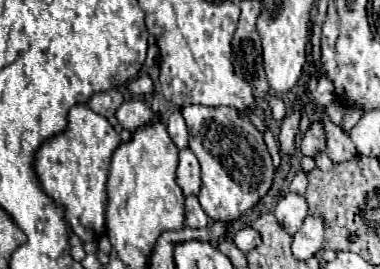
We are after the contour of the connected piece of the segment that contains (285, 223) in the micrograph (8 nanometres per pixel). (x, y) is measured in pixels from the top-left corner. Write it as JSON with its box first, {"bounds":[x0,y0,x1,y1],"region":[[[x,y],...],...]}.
{"bounds":[274,192,308,236],"region":[[[288,192],[286,196],[282,196],[276,204],[274,216],[278,220],[278,224],[290,234],[294,236],[298,232],[298,228],[302,226],[304,218],[308,216],[308,204],[306,198],[294,192]]]}

